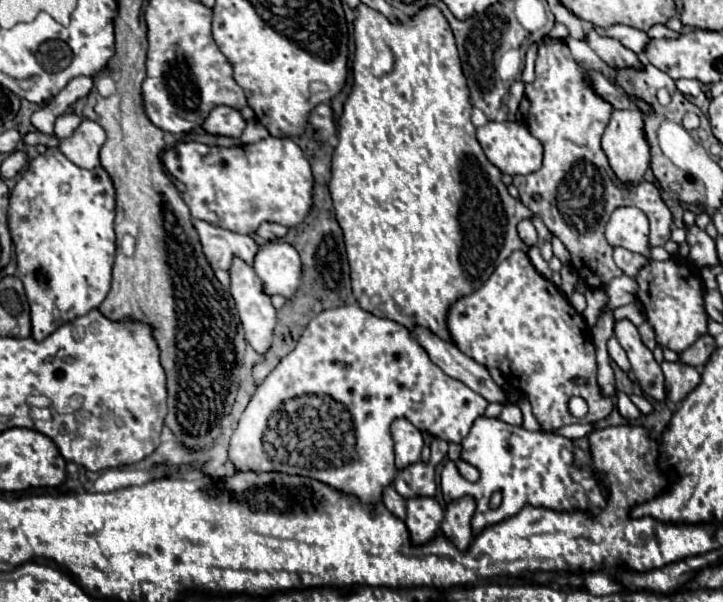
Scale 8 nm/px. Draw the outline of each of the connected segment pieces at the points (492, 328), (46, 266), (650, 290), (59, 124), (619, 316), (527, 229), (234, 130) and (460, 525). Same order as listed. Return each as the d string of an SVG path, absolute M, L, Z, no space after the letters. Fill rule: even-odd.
M515 250L479 290L457 300L449 310L447 326L463 354L487 368L499 368L509 386L529 396L543 430L577 422L593 424L613 410L613 398L601 396L597 386L595 348L585 318L551 280L537 274L525 252ZM577 376L589 382L577 386L573 384ZM571 396L581 396L587 402L587 416L575 418L569 414L567 400Z
M47 148L45 154L39 154L37 158L33 158L29 162L29 166L25 168L25 172L21 174L19 182L15 184L15 188L11 190L11 204L9 204L9 230L13 236L13 244L15 244L15 252L17 252L17 276L21 278L21 282L25 284L25 292L27 292L27 300L31 306L31 338L35 342L41 342L43 338L47 338L53 330L57 330L61 324L75 320L77 316L83 316L87 312L91 312L93 308L97 308L109 288L111 288L111 266L113 266L113 256L115 256L115 232L113 232L113 218L115 218L115 188L113 182L109 178L109 174L97 166L93 170L85 170L75 166L71 160L67 160L57 148Z
M651 258L649 264L639 270L639 274L635 278L639 284L637 298L645 308L647 320L655 328L659 346L675 350L675 352L683 352L701 334L707 332L707 314L703 308L703 286L697 276L699 274L695 272L695 268L679 266L673 260L657 262Z
M67 112L67 114L59 116L57 122L55 122L55 134L57 134L57 138L61 138L61 140L69 138L79 124L81 124L81 118L77 114L73 114L73 112Z
M631 302L631 304L615 308L613 318L615 320L631 320L635 326L641 326L645 322L645 314L643 314L643 308L639 302Z
M523 220L523 222L519 222L517 232L519 232L519 238L521 238L527 246L537 244L537 232L535 232L535 226L531 224L531 220Z
M217 106L207 116L207 122L203 122L203 130L207 134L215 134L215 136L239 138L243 128L245 128L245 120L241 118L239 110L229 108L229 106Z
M469 496L451 502L445 510L445 520L441 524L441 530L445 538L451 538L451 542L455 542L457 550L467 550L467 546L471 544L473 512L475 512L475 500Z

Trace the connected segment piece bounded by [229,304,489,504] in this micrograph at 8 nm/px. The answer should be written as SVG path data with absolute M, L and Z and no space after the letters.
M357 304L339 306L317 314L307 324L295 350L255 388L231 436L229 458L239 472L299 474L329 484L361 502L381 502L383 486L391 486L397 474L389 434L395 418L407 418L421 432L459 444L469 434L471 424L483 416L487 404L483 396L435 366L405 326L377 318Z

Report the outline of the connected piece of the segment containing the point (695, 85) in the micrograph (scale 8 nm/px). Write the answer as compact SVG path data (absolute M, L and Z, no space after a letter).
M677 80L675 84L677 84L677 88L679 88L685 96L696 97L702 93L701 82L697 82L697 80Z

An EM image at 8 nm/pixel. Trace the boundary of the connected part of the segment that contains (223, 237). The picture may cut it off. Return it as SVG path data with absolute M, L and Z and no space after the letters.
M195 220L195 228L199 232L203 252L213 270L217 268L229 270L233 258L241 258L243 262L253 266L253 258L259 252L259 244L255 242L255 238L211 226L203 220Z

